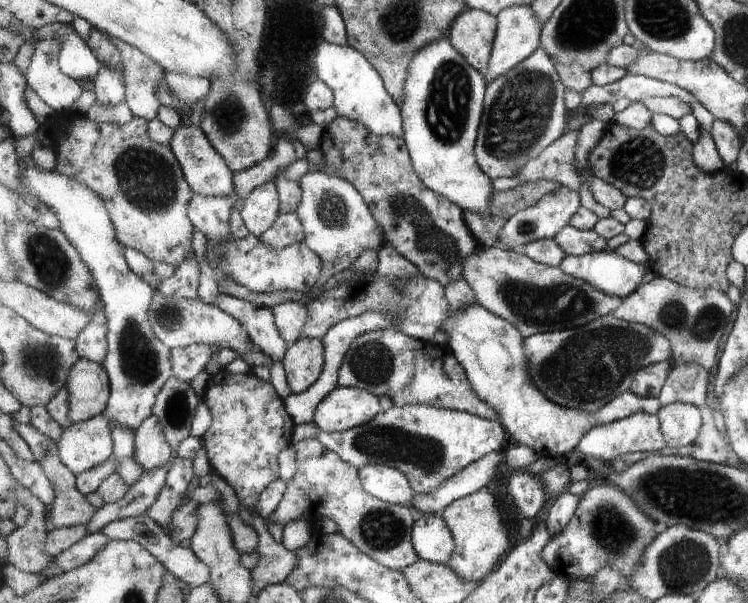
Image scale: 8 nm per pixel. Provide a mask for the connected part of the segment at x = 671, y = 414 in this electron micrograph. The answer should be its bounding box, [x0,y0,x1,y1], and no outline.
[659,403,699,448]

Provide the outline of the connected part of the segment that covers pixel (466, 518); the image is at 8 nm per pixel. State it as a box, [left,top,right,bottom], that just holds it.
[442,488,509,582]

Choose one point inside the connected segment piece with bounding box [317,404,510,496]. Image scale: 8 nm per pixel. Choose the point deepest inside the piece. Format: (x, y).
(429, 444)

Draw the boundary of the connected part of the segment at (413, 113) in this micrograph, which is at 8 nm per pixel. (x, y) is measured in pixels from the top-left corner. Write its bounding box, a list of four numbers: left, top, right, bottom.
[400,35,496,214]

